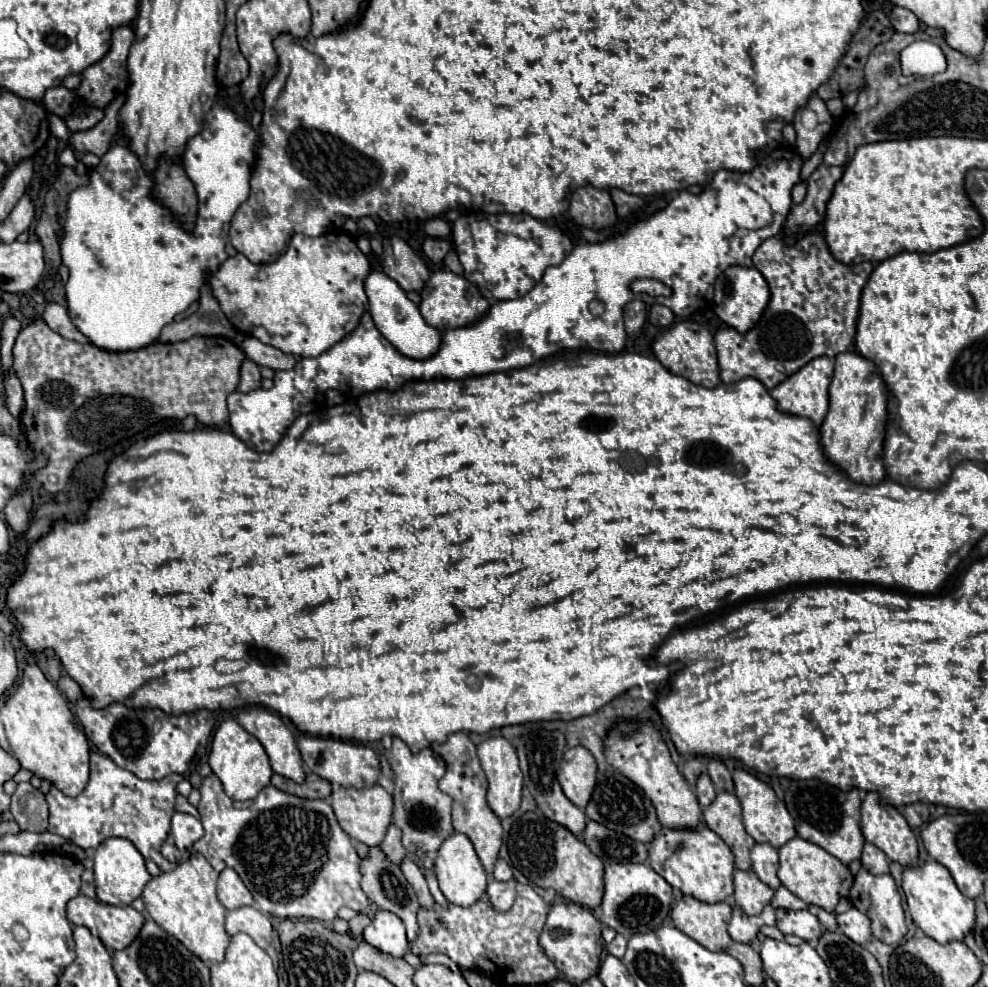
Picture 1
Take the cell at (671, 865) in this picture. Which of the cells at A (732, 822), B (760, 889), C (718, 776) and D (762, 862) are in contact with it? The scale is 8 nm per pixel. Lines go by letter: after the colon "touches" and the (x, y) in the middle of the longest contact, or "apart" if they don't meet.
A: touches (722, 841)
B: touches (733, 884)
C: apart
D: apart

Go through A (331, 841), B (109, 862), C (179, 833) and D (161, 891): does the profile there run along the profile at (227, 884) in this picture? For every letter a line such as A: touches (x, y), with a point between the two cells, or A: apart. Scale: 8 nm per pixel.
A: touches (242, 881)
B: apart
C: apart
D: touches (216, 894)

